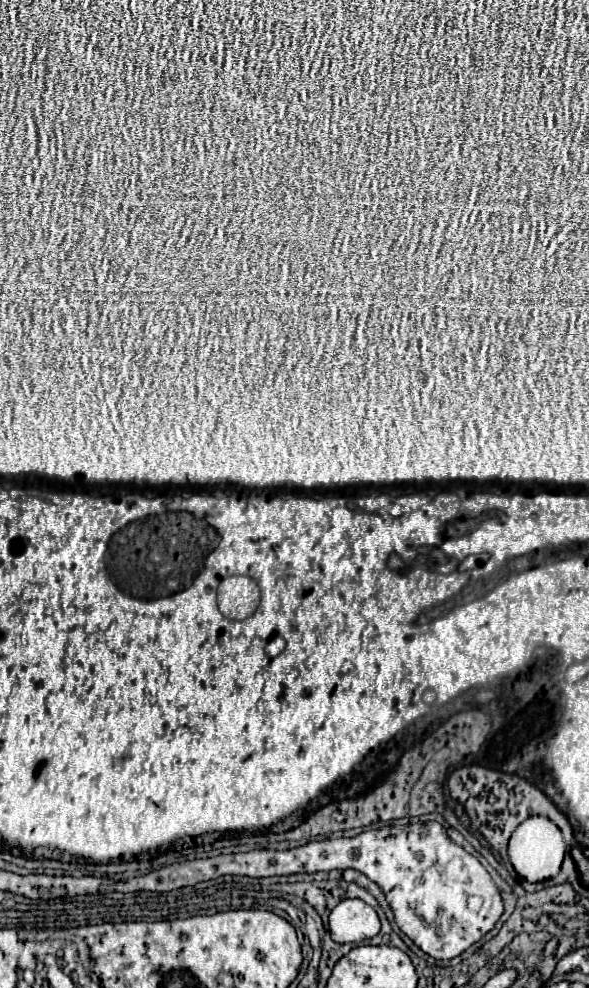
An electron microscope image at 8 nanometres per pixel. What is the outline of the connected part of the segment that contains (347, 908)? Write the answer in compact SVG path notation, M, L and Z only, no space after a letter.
M345 898L329 914L329 932L337 944L361 942L379 934L377 912L363 900Z

